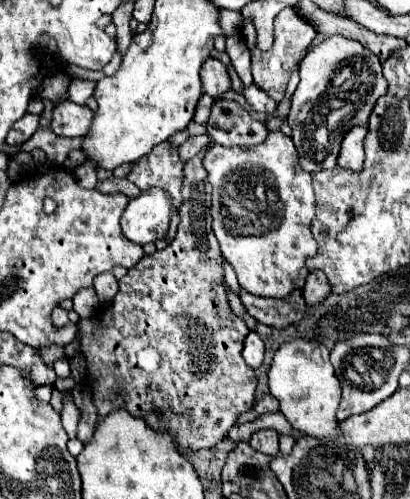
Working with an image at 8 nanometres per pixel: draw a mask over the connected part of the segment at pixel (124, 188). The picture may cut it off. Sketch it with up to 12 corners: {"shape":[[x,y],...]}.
{"shape":[[110,178],[98,182],[96,190],[140,196],[132,182],[126,178]]}

